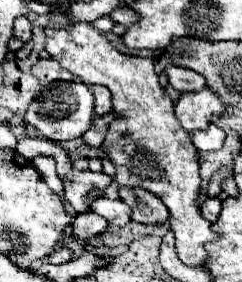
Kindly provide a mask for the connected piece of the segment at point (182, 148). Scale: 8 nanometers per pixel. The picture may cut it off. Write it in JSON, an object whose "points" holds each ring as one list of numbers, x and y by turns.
{"points":[[70,22,66,28,44,28,48,54,70,70,84,84,102,84,112,92,114,122,108,126,104,144,100,146,116,168,114,184,118,188,144,188,158,196,170,210,170,226,176,234,178,258,188,266,204,266,204,244,214,238,210,222,200,216,196,198,200,190,198,150,190,136,178,126,174,104,166,90,158,84,154,62,150,58,116,52,110,40,94,28,92,22]]}

